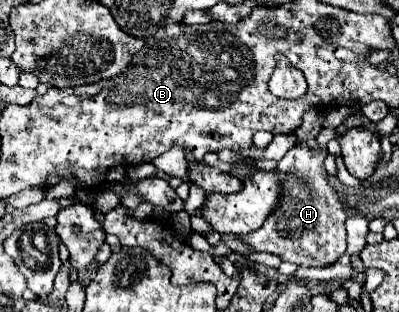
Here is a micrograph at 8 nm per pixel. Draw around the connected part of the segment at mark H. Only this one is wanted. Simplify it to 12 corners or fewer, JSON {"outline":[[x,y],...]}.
{"outline":[[326,146],[290,148],[280,172],[304,178],[260,230],[252,250],[306,266],[346,252],[348,212],[324,170]]}

